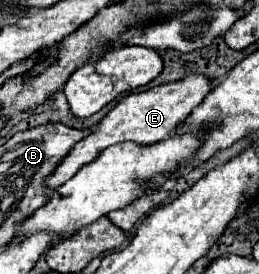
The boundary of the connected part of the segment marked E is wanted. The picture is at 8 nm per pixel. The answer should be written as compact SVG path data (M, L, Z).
M188 75L180 81L172 81L172 83L162 83L156 87L150 87L146 91L140 93L128 93L124 95L118 105L100 121L100 127L96 131L92 131L92 137L86 137L84 141L76 143L74 149L64 157L62 165L56 169L56 173L52 173L48 177L48 187L56 189L60 187L64 181L68 181L68 177L72 177L82 165L94 161L102 149L122 143L122 141L136 141L140 145L148 145L154 141L162 141L168 139L178 125L182 125L186 121L186 117L192 113L194 107L198 107L204 97L212 91L212 81L206 75Z

